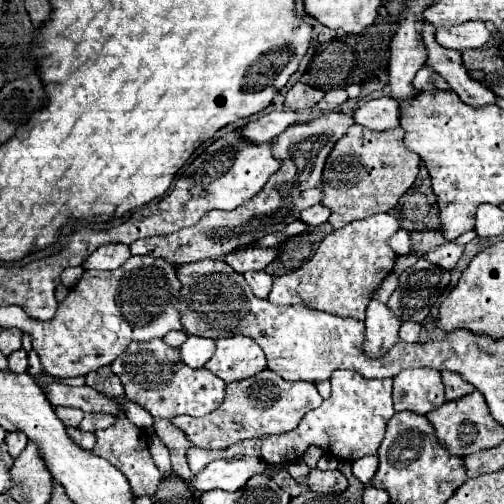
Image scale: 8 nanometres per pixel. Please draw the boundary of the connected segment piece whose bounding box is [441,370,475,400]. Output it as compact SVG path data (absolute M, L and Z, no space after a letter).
M443 370L441 372L443 376L443 384L445 384L445 398L447 400L457 400L469 392L473 392L475 388L471 388L471 384L467 384L457 372L449 372L449 370Z

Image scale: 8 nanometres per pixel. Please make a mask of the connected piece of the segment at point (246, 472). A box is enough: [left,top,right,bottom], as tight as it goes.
[187,456,267,492]

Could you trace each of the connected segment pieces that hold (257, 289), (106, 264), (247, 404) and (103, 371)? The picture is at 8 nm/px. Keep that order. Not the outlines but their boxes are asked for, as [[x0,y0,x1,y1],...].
[[243,272,273,298],[83,244,131,270],[173,368,323,448],[85,366,123,398]]

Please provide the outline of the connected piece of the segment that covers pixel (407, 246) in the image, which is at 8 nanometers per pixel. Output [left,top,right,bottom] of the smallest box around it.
[391,230,413,256]

